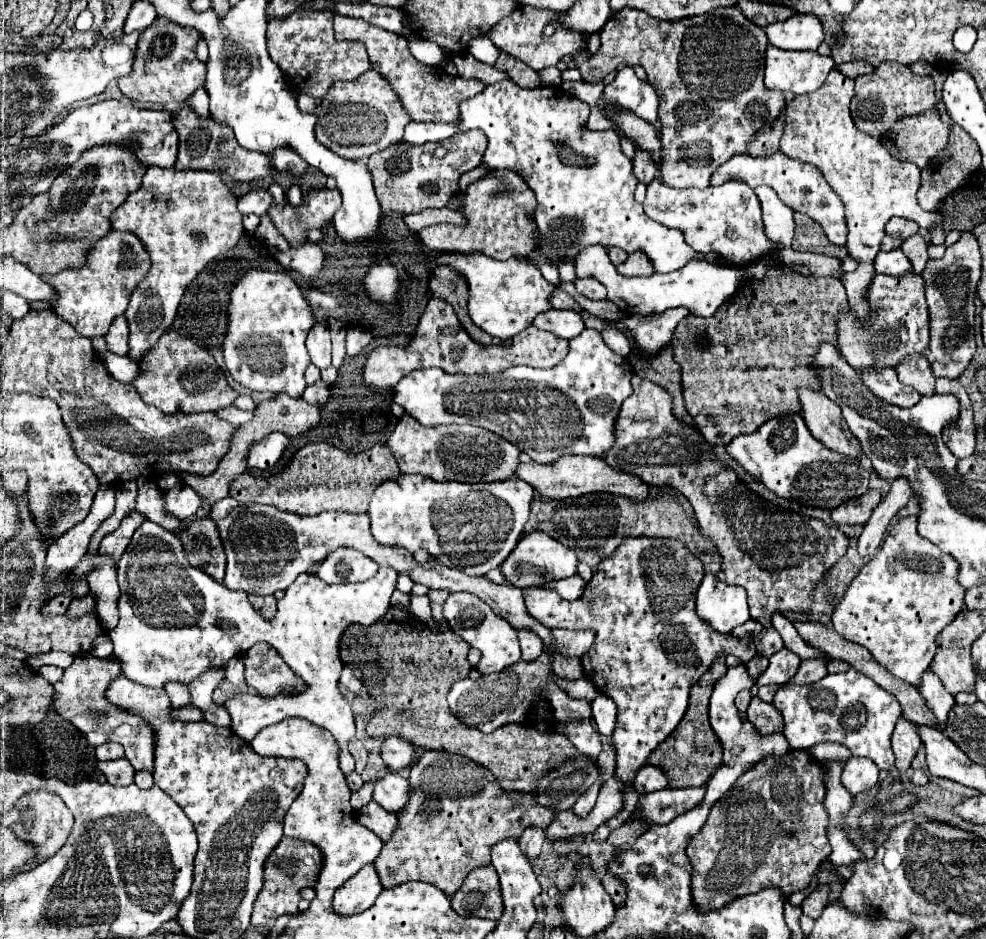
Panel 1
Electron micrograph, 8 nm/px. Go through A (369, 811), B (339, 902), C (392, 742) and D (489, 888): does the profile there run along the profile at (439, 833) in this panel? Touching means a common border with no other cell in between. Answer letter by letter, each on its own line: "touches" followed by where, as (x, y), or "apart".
A: touches (393, 828)
B: touches (378, 875)
C: touches (413, 763)
D: touches (466, 876)

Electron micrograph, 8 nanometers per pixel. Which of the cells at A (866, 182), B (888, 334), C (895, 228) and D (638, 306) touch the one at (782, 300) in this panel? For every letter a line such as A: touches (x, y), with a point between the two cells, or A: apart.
A: touches (845, 293)
B: touches (837, 329)
C: apart
D: touches (719, 305)

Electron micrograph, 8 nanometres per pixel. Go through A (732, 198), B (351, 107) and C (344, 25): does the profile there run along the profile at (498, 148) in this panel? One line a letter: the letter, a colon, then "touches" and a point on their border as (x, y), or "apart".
A: touches (683, 235)
B: touches (404, 128)
C: touches (459, 111)

